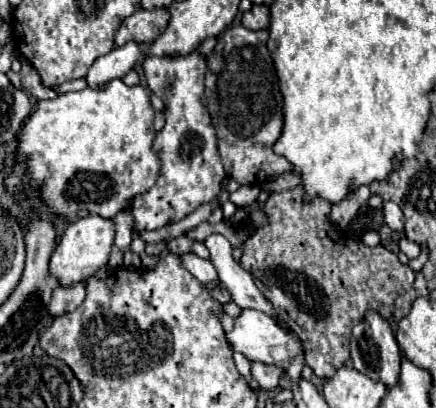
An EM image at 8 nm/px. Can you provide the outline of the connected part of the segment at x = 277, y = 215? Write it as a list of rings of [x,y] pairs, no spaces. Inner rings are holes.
[[[298,185],[294,189],[272,193],[266,201],[264,211],[270,217],[268,227],[258,229],[246,243],[244,243],[244,255],[240,265],[252,273],[256,287],[268,297],[268,301],[274,305],[274,309],[284,311],[286,317],[298,325],[302,331],[304,343],[306,343],[306,365],[314,371],[314,375],[330,379],[348,359],[348,339],[350,331],[356,323],[364,319],[364,313],[368,309],[378,311],[382,317],[390,317],[394,311],[394,301],[398,295],[406,293],[414,283],[414,271],[408,265],[402,265],[398,257],[378,247],[366,247],[360,241],[346,241],[340,235],[336,235],[336,229],[332,227],[328,219],[328,209],[332,207],[330,201],[324,201],[322,197],[314,197],[310,201],[304,201],[304,187]],[[320,335],[326,337],[330,349],[326,357],[322,357],[320,349]]]

